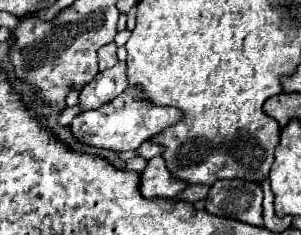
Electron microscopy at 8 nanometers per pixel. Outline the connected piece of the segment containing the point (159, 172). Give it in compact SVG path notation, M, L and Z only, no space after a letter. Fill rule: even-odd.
M161 156L151 158L139 174L139 192L145 198L173 198L173 194L185 186L185 182L171 182L171 174L167 174Z

